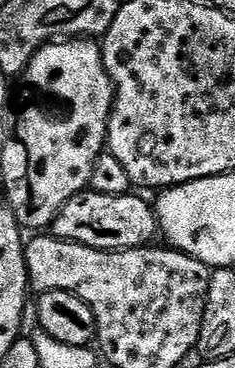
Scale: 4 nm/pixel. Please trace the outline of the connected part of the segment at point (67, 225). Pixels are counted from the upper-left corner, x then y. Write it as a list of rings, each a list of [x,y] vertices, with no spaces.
[[[83,191],[78,193],[56,215],[52,226],[53,236],[61,241],[80,243],[93,249],[141,249],[159,236],[158,217],[148,200],[131,191],[124,195],[100,195]]]

